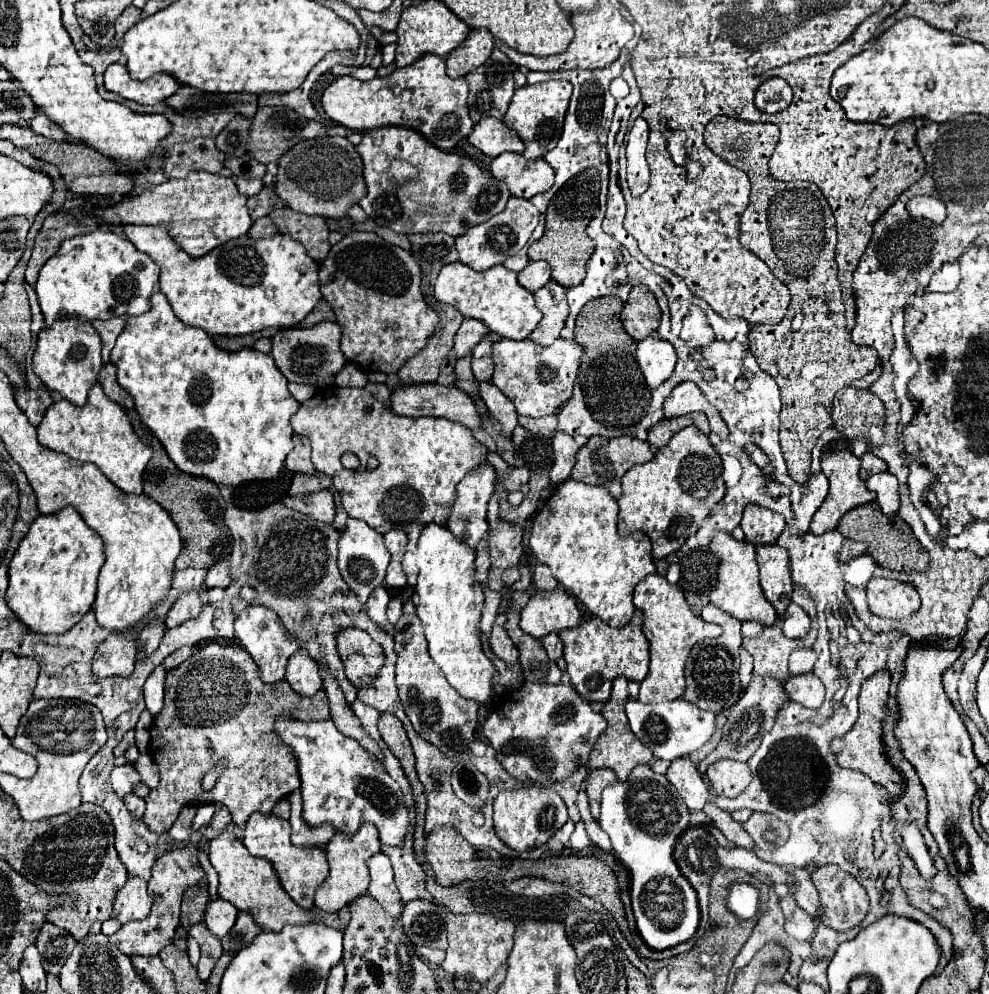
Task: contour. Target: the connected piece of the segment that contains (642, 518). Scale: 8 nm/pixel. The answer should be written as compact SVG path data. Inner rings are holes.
M695 425L677 431L671 441L655 453L645 465L631 467L623 479L623 495L619 497L619 535L635 531L645 533L653 543L653 557L663 559L679 551L689 535L699 529L699 523L723 499L723 465L709 437Z

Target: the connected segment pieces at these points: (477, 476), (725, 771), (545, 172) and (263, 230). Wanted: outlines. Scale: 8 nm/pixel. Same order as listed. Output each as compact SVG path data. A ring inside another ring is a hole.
M485 463L457 485L457 499L453 503L447 529L455 535L455 539L463 541L471 549L475 549L489 531L485 513L487 501L493 493L493 481L495 469Z
M721 759L717 763L711 763L705 775L715 793L723 797L737 797L751 783L751 771L747 763L733 759Z
M501 153L491 163L495 179L507 183L513 197L531 199L553 185L553 169L545 159L525 159L521 153Z
M263 217L263 219L257 219L251 229L249 229L249 235L253 239L259 239L259 237L271 237L271 235L277 235L277 229L275 225L271 223L269 217Z

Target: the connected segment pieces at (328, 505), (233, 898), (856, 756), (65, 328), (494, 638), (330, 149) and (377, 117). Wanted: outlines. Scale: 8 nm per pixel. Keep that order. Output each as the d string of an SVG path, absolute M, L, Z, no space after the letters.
M319 491L307 497L287 497L283 503L321 523L333 523L335 519L335 501L331 491Z
M221 833L219 839L213 839L209 843L209 859L219 875L219 897L225 901L235 903L235 907L243 913L249 913L255 923L261 927L261 931L273 931L279 933L287 923L289 925L303 925L317 921L311 911L299 907L289 899L289 895L283 891L275 869L267 859L249 855L247 847L235 839L231 833Z
M879 669L875 675L871 675L867 681L861 683L859 693L859 719L847 731L843 737L837 737L831 743L831 749L837 755L839 767L855 769L859 773L865 773L875 783L883 785L891 797L899 797L903 793L903 777L901 773L891 765L883 751L883 721L887 717L887 699L889 699L889 685L891 685L891 673L887 669Z
M75 319L55 321L53 327L47 327L39 333L37 349L33 355L33 371L41 381L63 399L83 405L87 401L89 389L97 383L97 375L103 367L101 361L101 339L91 323L79 323Z
M493 625L493 631L491 631L491 635L489 635L489 643L491 643L493 653L495 653L501 661L505 661L507 665L509 665L509 663L515 663L515 661L519 659L519 651L517 651L517 647L513 645L513 641L509 639L505 627Z
M319 137L301 141L291 147L277 161L277 195L293 209L305 215L345 217L347 209L365 195L367 185L363 179L363 161L345 137Z
M423 55L409 67L395 69L389 77L357 81L353 77L335 79L323 93L321 105L327 117L353 131L369 131L385 125L411 125L439 149L453 149L473 131L467 109L467 81L451 79L445 73L445 61L435 55Z

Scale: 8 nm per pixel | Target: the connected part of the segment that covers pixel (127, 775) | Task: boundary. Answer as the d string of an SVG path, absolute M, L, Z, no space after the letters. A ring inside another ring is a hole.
M125 763L121 767L113 767L113 771L109 775L109 785L121 799L127 793L131 793L139 783L141 783L141 777L131 763Z

